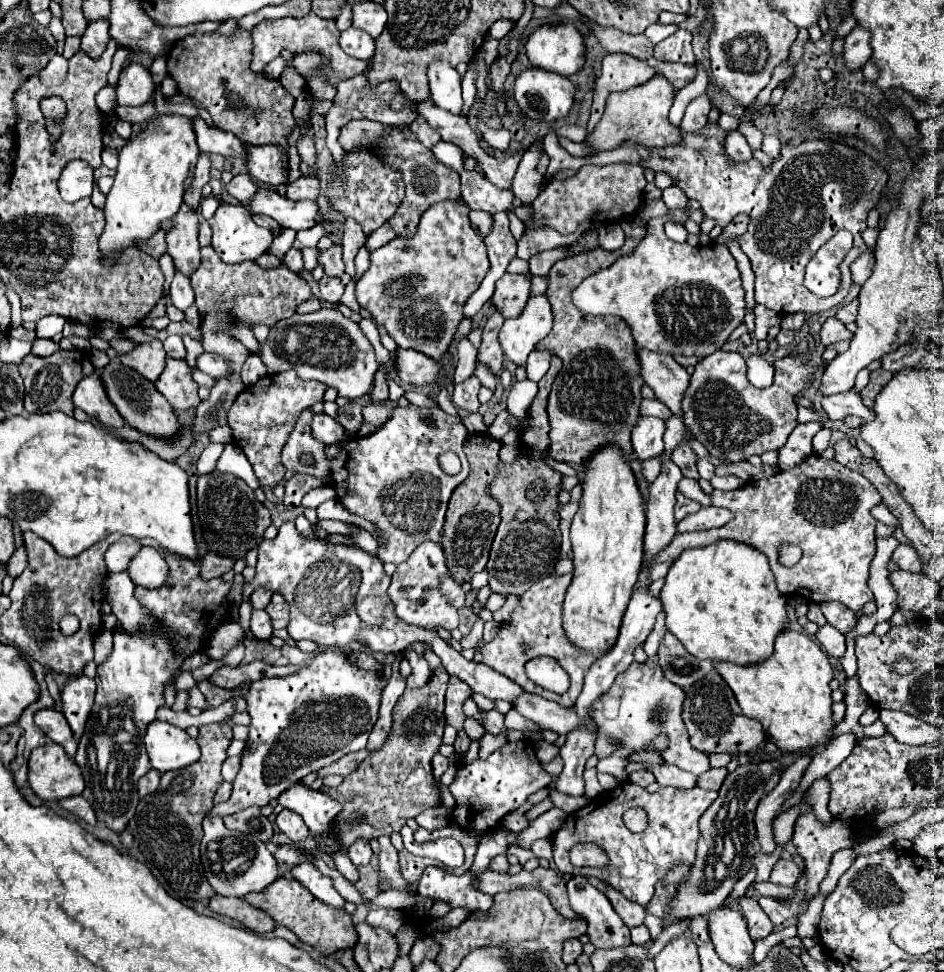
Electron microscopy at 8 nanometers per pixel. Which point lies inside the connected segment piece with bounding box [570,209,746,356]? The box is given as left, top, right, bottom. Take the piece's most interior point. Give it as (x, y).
(677, 299)

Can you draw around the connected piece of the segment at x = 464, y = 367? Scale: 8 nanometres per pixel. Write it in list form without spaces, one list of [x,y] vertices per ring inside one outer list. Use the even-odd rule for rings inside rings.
[[[464,338],[458,342],[458,366],[456,366],[456,372],[452,376],[452,386],[464,382],[466,378],[470,378],[474,374],[474,368],[476,368],[476,348]]]

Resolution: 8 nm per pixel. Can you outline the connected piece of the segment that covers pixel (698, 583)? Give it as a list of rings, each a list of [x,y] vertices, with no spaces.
[[[716,542],[706,548],[692,548],[684,550],[680,558],[672,564],[666,584],[659,594],[665,612],[665,626],[682,644],[684,648],[700,658],[712,662],[732,662],[740,666],[750,666],[768,660],[774,654],[774,640],[780,632],[788,628],[788,614],[786,614],[786,598],[782,600],[762,600],[762,608],[758,612],[750,612],[750,598],[758,598],[762,590],[778,590],[774,582],[774,574],[768,566],[764,554],[758,550],[748,548],[742,542]]]

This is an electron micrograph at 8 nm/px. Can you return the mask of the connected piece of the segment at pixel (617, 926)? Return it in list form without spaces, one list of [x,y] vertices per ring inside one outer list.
[[[574,876],[568,882],[570,906],[582,914],[588,922],[588,940],[598,950],[620,948],[630,944],[630,930],[614,914],[608,898],[594,886],[588,884],[584,876]]]

